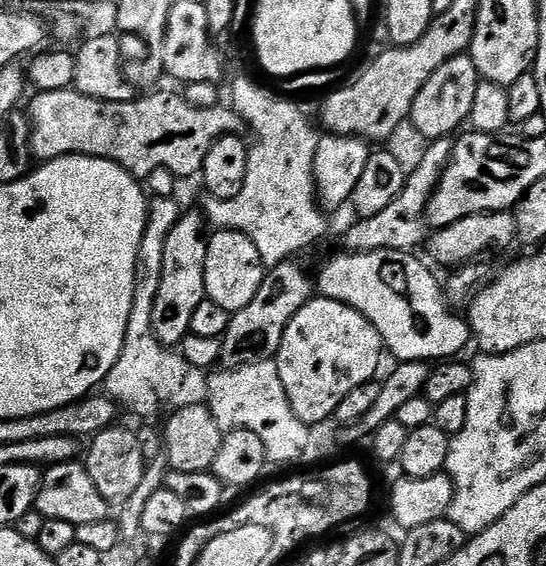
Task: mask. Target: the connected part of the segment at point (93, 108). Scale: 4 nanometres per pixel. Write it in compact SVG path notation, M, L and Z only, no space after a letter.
M68 88L37 92L33 105L27 108L34 161L71 155L94 156L115 162L138 178L147 178L160 167L166 167L178 178L196 177L214 142L220 136L236 136L242 131L241 115L229 106L191 106L184 95L159 91L138 95L127 102L87 98Z

